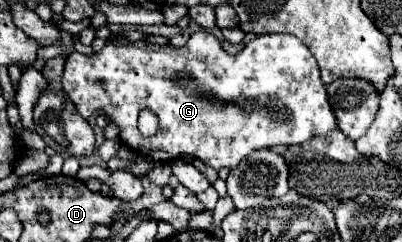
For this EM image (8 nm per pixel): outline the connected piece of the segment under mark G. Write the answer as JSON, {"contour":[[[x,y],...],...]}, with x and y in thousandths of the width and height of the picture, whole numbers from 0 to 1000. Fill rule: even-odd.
{"contour":[[[510,124],[475,140],[470,174],[450,198],[425,182],[400,190],[361,165],[321,174],[311,157],[271,157],[246,223],[219,236],[184,211],[162,244],[157,364],[187,421],[201,479],[219,492],[241,455],[261,455],[276,504],[301,529],[301,579],[336,628],[371,645],[386,669],[415,669],[470,636],[530,686],[535,702],[555,686],[580,702],[639,612],[754,595],[784,562],[808,562],[838,537],[838,488],[818,430],[794,264],[764,190],[724,140],[644,149],[590,223],[560,215],[550,165]],[[356,446],[371,446],[396,479],[396,537],[381,570],[361,570],[341,529],[341,471]]]}

